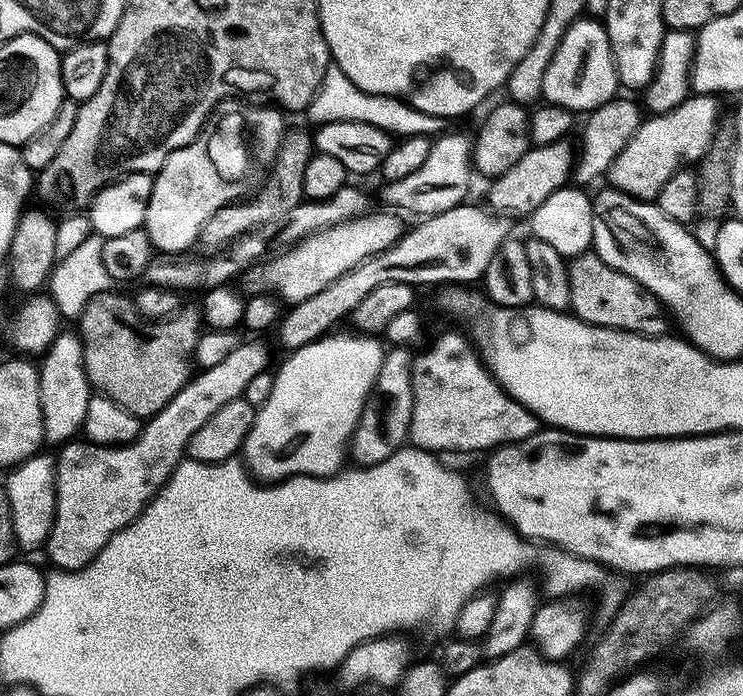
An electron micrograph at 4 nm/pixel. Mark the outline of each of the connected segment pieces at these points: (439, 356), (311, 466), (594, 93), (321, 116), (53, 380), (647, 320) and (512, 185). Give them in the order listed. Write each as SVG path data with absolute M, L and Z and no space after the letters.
M448 332L425 356L417 355L415 359L413 359L412 385L414 386L414 418L412 419L412 435L410 437L411 447L418 448L422 452L431 452L433 454L444 454L440 452L484 452L483 454L491 454L495 452L497 448L504 448L507 444L517 444L518 442L526 442L526 438L534 438L534 434L541 432L542 422L529 408L519 404L519 402L497 382L496 377L488 371L488 366L484 363L475 343L473 343L465 333L464 336L460 332Z
M326 335L323 339L293 351L288 356L289 360L281 366L280 372L275 373L274 394L270 394L270 402L257 411L256 421L242 453L243 463L257 481L283 482L296 476L327 478L345 467L352 435L376 388L378 374L382 374L386 348L371 335L336 335Z
M591 18L570 26L566 38L562 38L562 46L558 46L558 54L554 54L554 62L550 62L544 100L577 114L591 114L617 99L619 92L616 91L621 91L621 88L607 27Z
M333 67L326 74L326 82L322 82L322 90L318 90L318 98L314 98L310 109L310 117L316 126L330 123L366 123L368 126L381 128L384 132L395 134L400 138L410 136L427 136L436 138L445 131L446 121L440 116L431 116L411 108L402 100L393 100L391 96L372 96L364 92L342 69Z
M66 330L59 334L43 360L44 364L40 366L40 389L44 440L47 447L60 448L81 435L94 392L85 372L84 347L77 333Z
M595 254L577 256L569 263L571 311L576 319L596 328L613 328L619 332L633 332L639 336L667 336L670 317L664 305L654 298L634 278L614 271Z
M565 142L546 146L545 148L533 147L532 151L510 170L510 174L499 176L496 180L491 181L488 192L487 207L495 215L517 218L524 216L530 218L560 188L565 187L574 176L574 148L571 143Z

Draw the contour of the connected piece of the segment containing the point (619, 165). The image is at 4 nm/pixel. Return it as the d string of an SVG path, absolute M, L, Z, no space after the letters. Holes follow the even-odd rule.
M693 95L682 106L678 106L665 116L653 115L645 119L634 134L634 138L618 154L618 158L608 171L606 180L617 192L624 192L635 200L645 202L659 201L662 186L674 178L674 174L699 165L711 150L715 136L722 125L720 104L715 95ZM693 164L693 165L692 165Z

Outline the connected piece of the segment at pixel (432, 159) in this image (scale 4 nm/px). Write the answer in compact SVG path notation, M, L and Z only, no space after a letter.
M450 132L441 135L433 143L430 156L426 158L426 163L421 170L399 182L383 185L384 188L380 192L381 202L390 207L386 207L387 209L416 214L420 216L418 218L441 216L460 207L469 199L472 176L474 177L473 143L470 136L450 134Z

